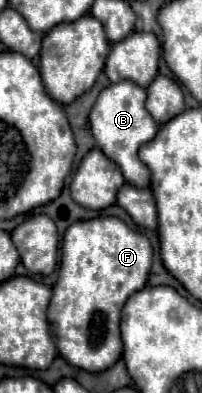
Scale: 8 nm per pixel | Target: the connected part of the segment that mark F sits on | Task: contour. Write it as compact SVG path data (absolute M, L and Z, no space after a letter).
M116 216L80 220L68 226L62 240L58 280L48 306L52 340L68 364L88 372L102 372L122 356L120 310L130 294L146 286L150 266L150 240Z

